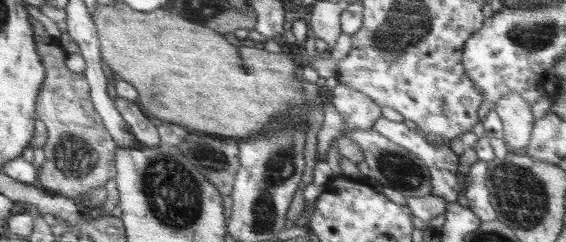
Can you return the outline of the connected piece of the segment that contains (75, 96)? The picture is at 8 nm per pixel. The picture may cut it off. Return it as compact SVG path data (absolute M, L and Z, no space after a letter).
M33 16L31 22L35 29L36 45L39 45L39 54L48 74L38 101L39 117L50 133L48 145L44 147L48 159L40 168L39 185L51 193L75 199L80 209L84 209L86 206L82 204L82 195L118 176L118 171L114 169L114 151L118 151L118 147L96 110L87 74L84 71L73 72L70 66L67 67L66 60L71 55L63 48L62 40L50 35Z

